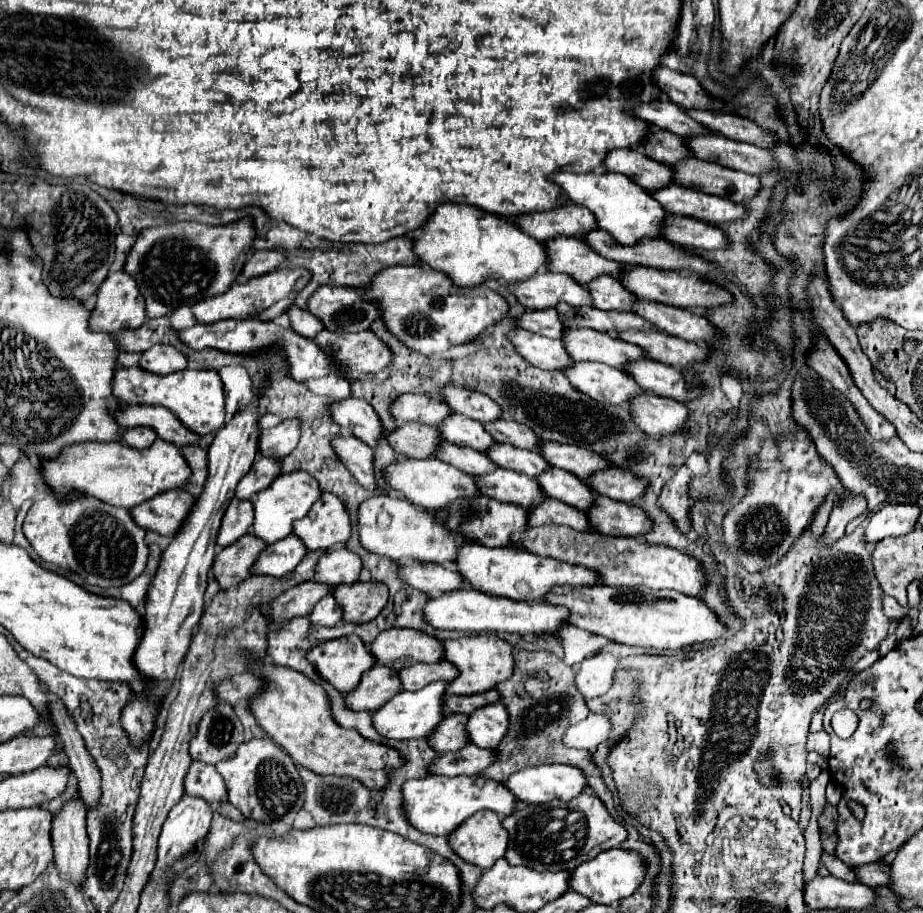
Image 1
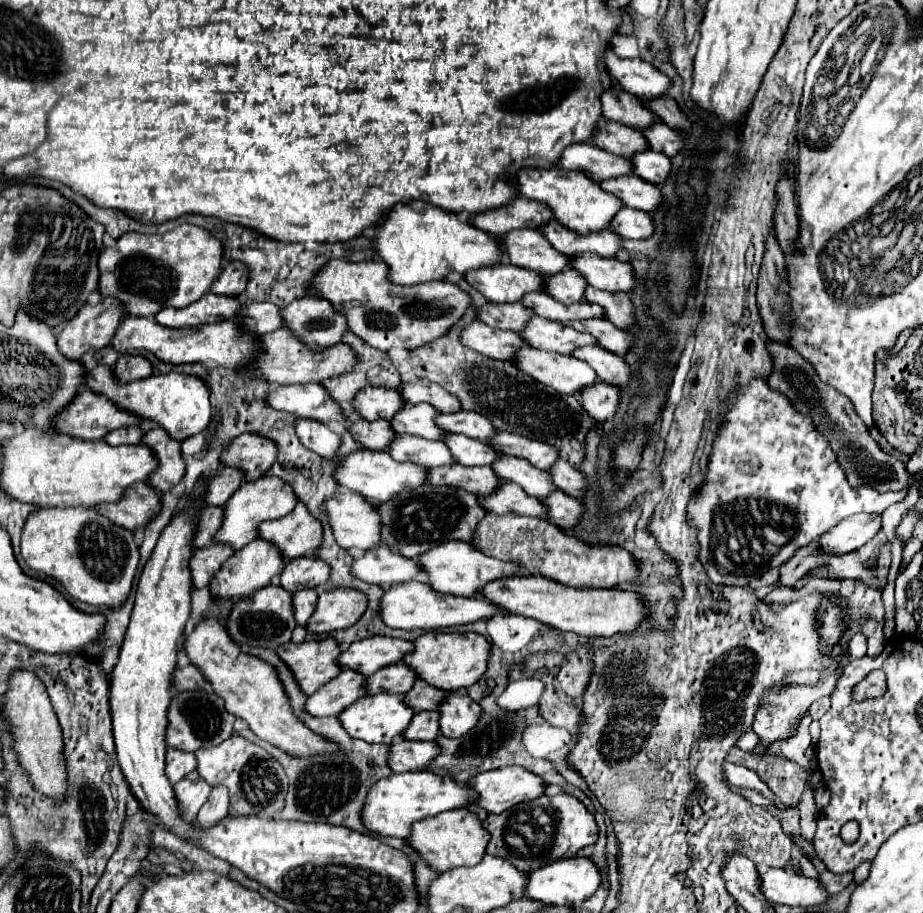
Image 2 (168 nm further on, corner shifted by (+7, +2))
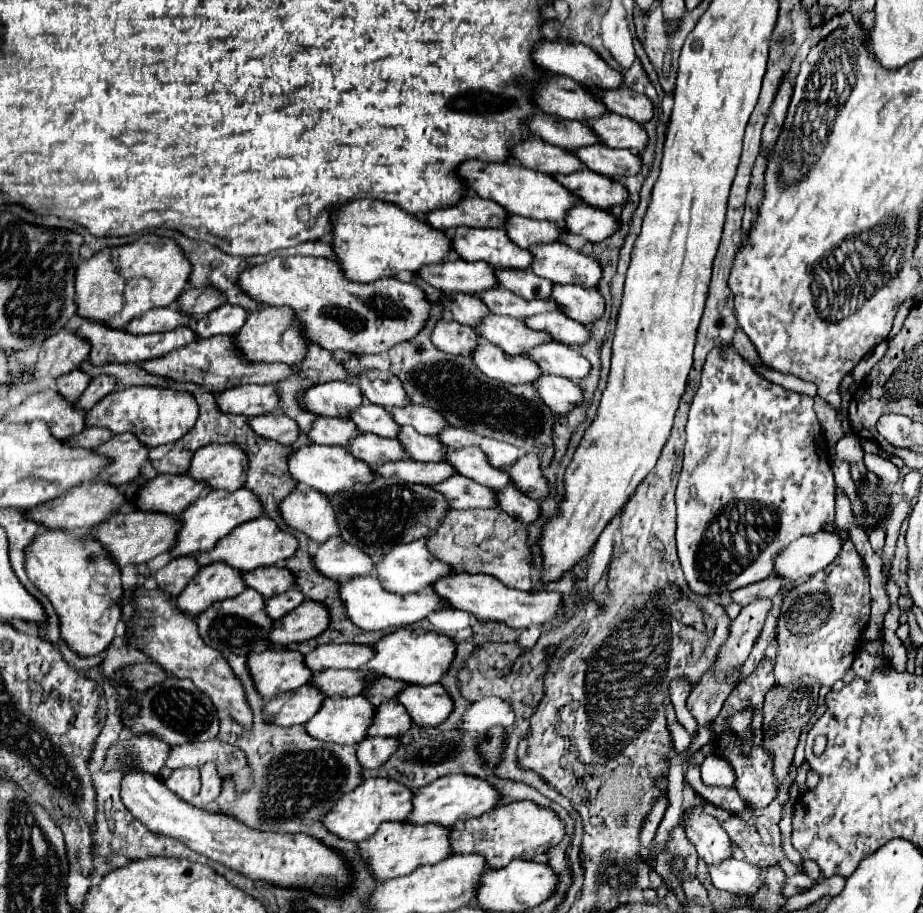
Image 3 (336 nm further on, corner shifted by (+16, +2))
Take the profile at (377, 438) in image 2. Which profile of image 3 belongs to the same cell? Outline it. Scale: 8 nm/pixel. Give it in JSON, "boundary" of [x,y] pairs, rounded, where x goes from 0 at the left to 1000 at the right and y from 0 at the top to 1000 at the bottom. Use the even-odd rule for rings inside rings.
{"boundary":[[[347,457],[342,459],[338,472],[334,479],[340,485],[349,487],[377,487],[379,481],[384,481],[390,472],[386,472],[384,463],[379,459],[364,459],[364,457]]]}

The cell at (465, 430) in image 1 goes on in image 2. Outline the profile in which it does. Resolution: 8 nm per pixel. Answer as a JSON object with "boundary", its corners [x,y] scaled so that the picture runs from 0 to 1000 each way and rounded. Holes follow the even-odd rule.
{"boundary":[[[463,441],[439,444],[430,450],[430,455],[426,455],[424,470],[428,474],[441,474],[458,481],[476,481],[478,476],[482,476],[482,472],[478,472],[469,463],[471,457],[473,457],[473,450],[469,450],[469,446],[465,446]]]}

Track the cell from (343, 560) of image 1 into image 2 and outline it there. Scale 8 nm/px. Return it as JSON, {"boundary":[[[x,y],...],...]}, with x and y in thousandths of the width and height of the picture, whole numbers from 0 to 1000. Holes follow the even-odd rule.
{"boundary":[[[324,610],[309,617],[302,630],[304,643],[320,650],[356,636],[356,623],[343,610]]]}

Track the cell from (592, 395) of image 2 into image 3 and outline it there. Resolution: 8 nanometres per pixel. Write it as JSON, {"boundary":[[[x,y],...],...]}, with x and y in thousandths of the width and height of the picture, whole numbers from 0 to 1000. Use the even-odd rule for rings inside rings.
{"boundary":[[[587,411],[579,419],[579,424],[583,426],[587,439],[602,455],[613,455],[628,441],[633,441],[633,428],[628,426],[628,422],[605,411]]]}

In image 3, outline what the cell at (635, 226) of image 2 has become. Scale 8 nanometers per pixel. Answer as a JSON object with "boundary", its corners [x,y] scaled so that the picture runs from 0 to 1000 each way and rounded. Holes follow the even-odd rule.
{"boundary":[[[628,222],[615,233],[613,240],[615,255],[624,255],[635,260],[637,264],[654,264],[663,260],[672,251],[672,238],[667,238],[663,231],[637,227],[635,222]]]}

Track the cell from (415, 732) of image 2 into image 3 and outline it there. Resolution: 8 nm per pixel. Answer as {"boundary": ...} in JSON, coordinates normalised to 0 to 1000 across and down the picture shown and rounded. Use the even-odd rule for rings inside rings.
{"boundary":[[[423,768],[423,770],[414,770],[412,774],[407,774],[407,783],[405,783],[405,792],[399,798],[401,807],[433,807],[438,803],[442,803],[442,796],[446,796],[446,785],[442,783],[442,779],[438,779],[438,774],[433,774],[433,770]]]}

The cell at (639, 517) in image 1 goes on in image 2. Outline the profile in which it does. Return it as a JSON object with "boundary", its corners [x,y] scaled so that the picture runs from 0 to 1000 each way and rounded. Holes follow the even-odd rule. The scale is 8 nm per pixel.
{"boundary":[[[599,538],[588,547],[593,558],[593,571],[601,573],[608,579],[621,579],[632,562],[629,547],[621,547],[616,542],[608,542],[608,538]]]}

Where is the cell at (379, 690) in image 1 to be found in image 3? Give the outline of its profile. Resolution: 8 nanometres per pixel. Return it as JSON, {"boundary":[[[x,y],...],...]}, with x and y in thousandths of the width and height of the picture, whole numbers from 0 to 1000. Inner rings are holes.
{"boundary":[[[338,748],[327,750],[321,757],[308,759],[299,766],[293,766],[286,774],[286,785],[299,794],[329,794],[338,783],[342,783],[347,770],[351,770],[353,761],[347,761]]]}

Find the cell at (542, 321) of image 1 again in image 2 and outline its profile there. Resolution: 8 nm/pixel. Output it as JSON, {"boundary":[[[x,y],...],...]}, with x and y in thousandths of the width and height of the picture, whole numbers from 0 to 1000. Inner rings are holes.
{"boundary":[[[525,332],[517,338],[517,349],[528,354],[530,358],[564,363],[569,352],[575,347],[575,341],[569,341],[562,332]]]}

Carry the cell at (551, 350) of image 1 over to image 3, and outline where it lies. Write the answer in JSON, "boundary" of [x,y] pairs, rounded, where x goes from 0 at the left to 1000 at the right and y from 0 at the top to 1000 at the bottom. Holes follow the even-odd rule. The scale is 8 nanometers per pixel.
{"boundary":[[[479,349],[468,363],[468,376],[488,389],[511,389],[511,380],[520,376],[520,367],[511,358]]]}

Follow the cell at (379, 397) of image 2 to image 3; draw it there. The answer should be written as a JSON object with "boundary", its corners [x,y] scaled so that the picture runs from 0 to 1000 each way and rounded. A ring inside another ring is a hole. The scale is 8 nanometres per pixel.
{"boundary":[[[377,417],[345,419],[325,433],[325,444],[349,457],[355,452],[381,452],[392,441],[394,433],[390,433],[390,424]]]}

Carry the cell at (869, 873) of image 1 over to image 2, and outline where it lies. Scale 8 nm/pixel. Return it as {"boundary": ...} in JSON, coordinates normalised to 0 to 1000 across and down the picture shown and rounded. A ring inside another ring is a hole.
{"boundary":[[[892,954],[892,956],[887,956],[885,965],[892,969],[892,974],[894,974],[898,980],[902,980],[902,978],[907,978],[907,976],[913,976],[913,974],[924,965],[924,956],[905,958],[905,956],[900,956],[900,954]]]}

